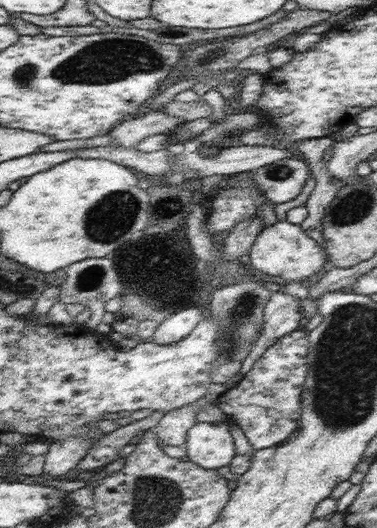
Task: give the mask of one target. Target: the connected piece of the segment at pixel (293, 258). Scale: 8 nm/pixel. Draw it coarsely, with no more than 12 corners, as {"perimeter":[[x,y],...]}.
{"perimeter":[[276,221],[249,252],[263,277],[326,271],[327,253],[300,225]]}

